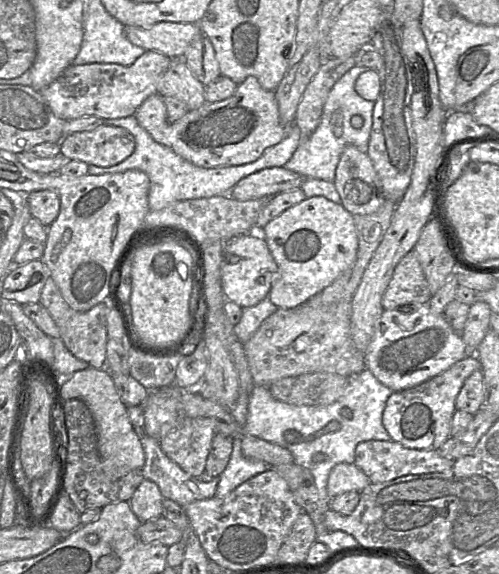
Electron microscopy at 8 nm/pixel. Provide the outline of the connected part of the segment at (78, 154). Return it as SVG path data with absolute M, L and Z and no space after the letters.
M104 123L92 131L65 135L59 145L61 154L70 160L111 167L133 153L135 140L128 130Z

